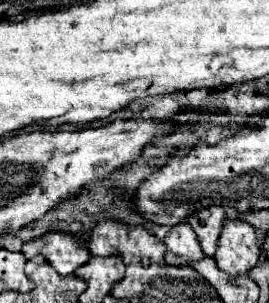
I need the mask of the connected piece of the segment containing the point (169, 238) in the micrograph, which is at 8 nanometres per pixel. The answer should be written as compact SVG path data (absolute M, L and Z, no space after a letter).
M179 223L173 227L157 227L155 235L167 245L165 261L171 265L191 265L205 257L195 231L189 223Z

